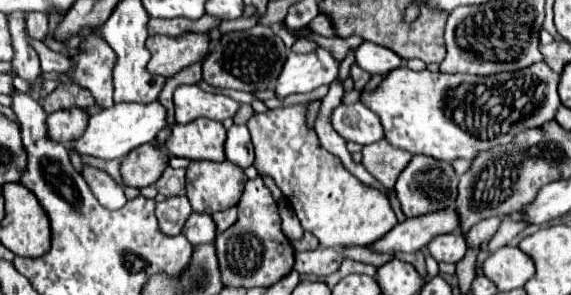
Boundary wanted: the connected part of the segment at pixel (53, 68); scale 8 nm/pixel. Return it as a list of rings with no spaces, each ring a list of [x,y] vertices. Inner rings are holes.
[[[28,36],[28,42],[30,42],[30,44],[34,46],[34,50],[38,52],[44,72],[66,72],[66,70],[72,66],[70,58],[66,58],[66,56],[62,56],[62,54],[58,54],[58,52],[52,52],[52,50],[46,48],[40,40],[34,40],[32,36]]]

